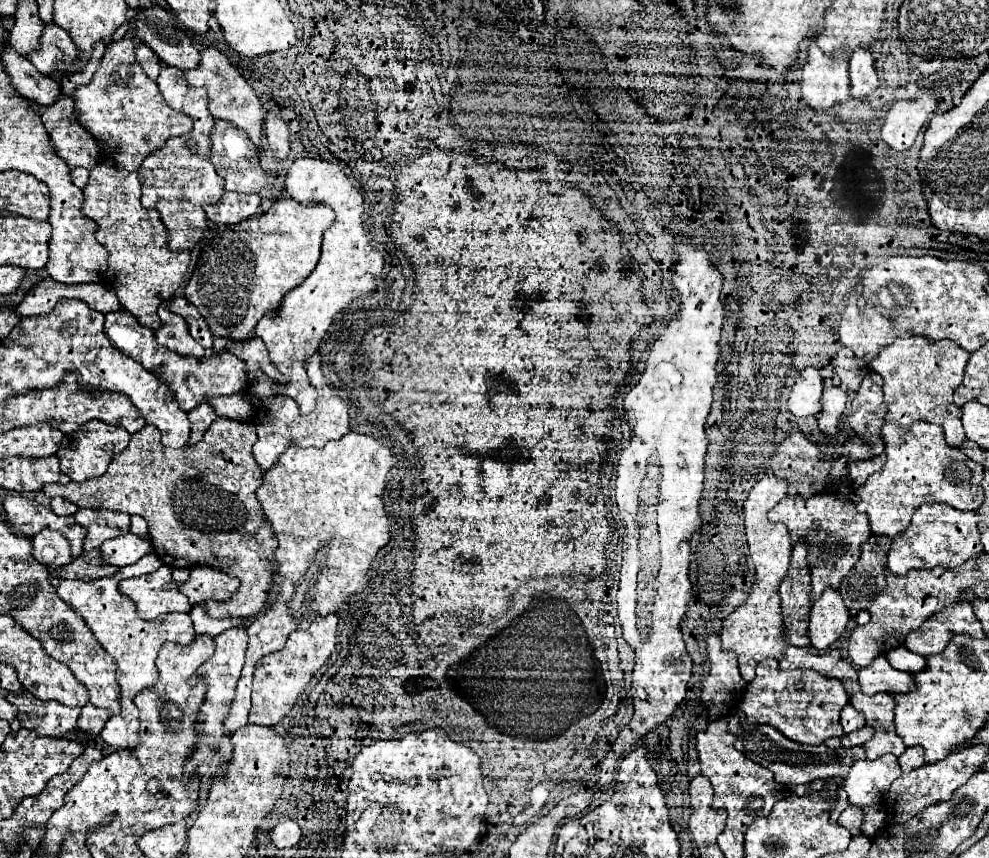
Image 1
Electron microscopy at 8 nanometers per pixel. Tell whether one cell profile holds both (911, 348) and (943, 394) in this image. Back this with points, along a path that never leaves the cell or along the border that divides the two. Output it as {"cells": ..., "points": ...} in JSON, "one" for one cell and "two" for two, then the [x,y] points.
{"cells":"one","points":[[922,375]]}

